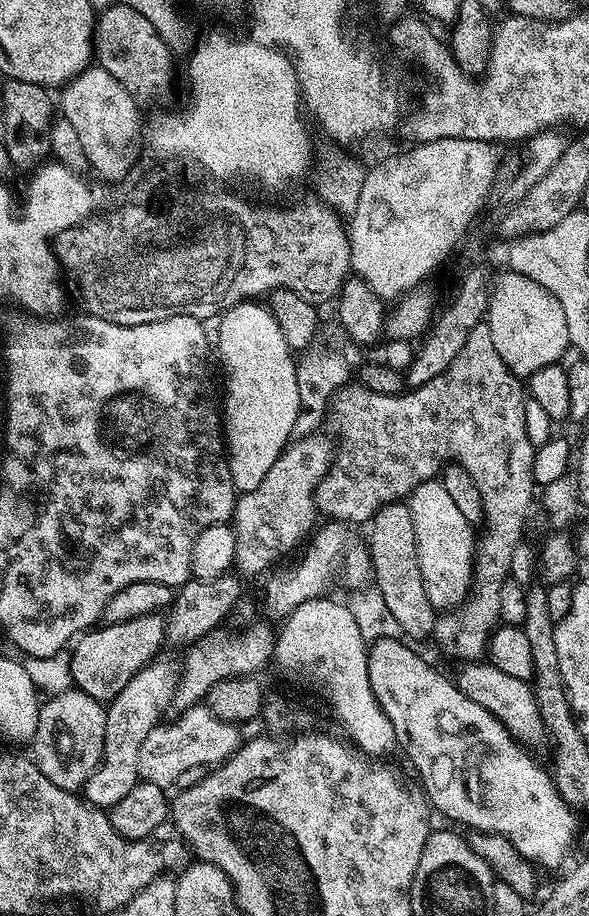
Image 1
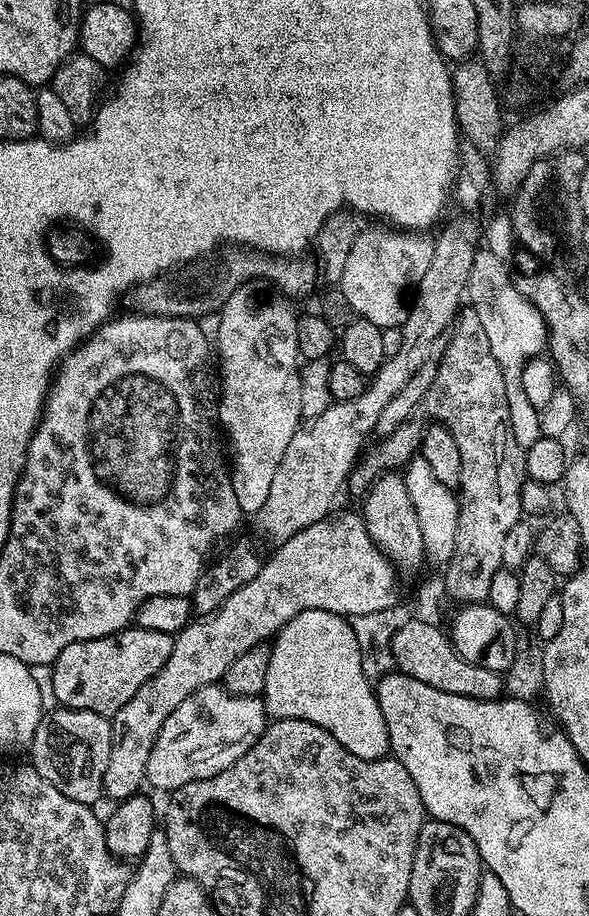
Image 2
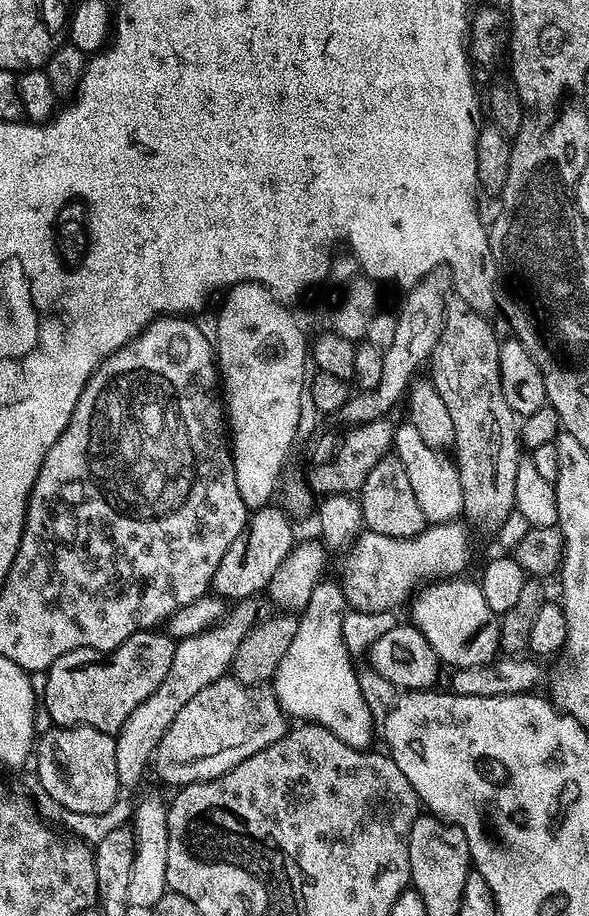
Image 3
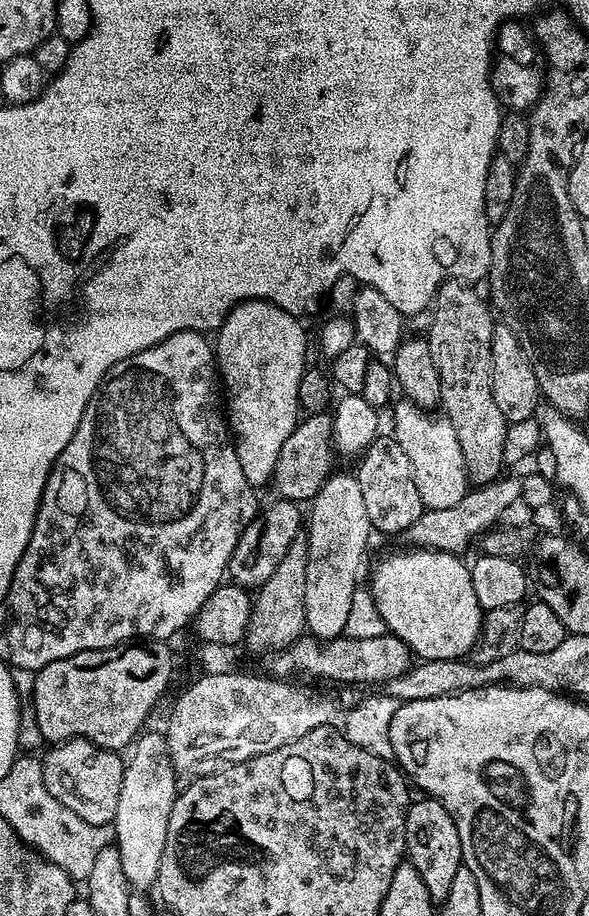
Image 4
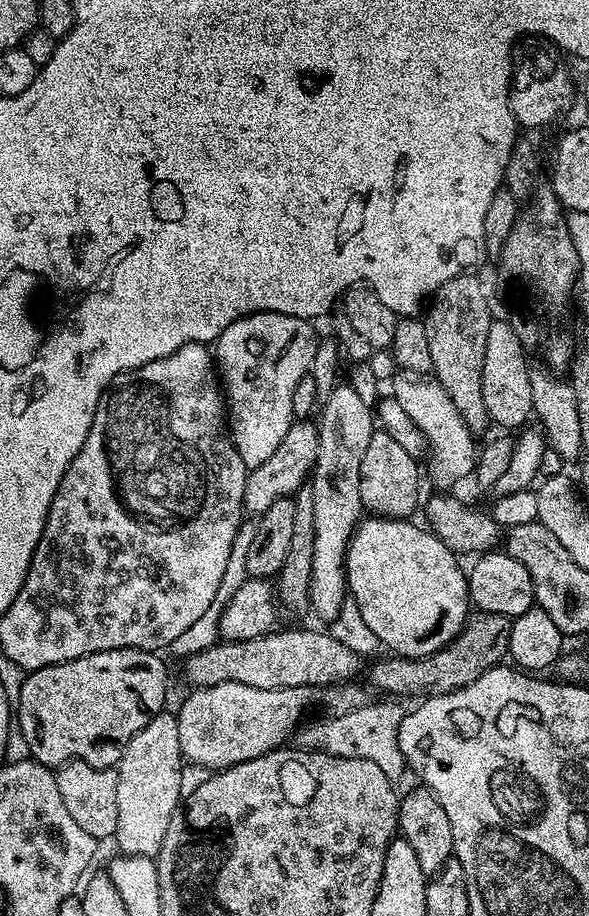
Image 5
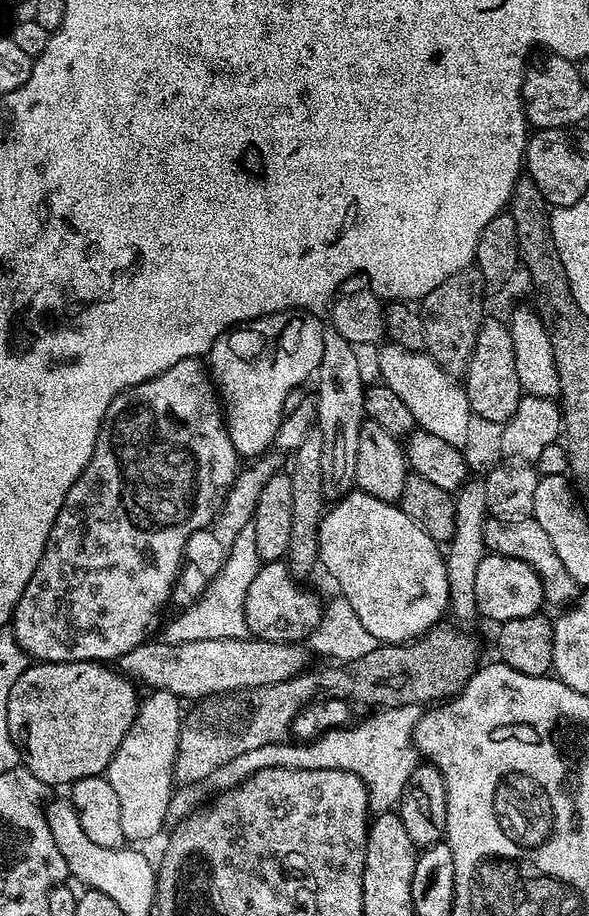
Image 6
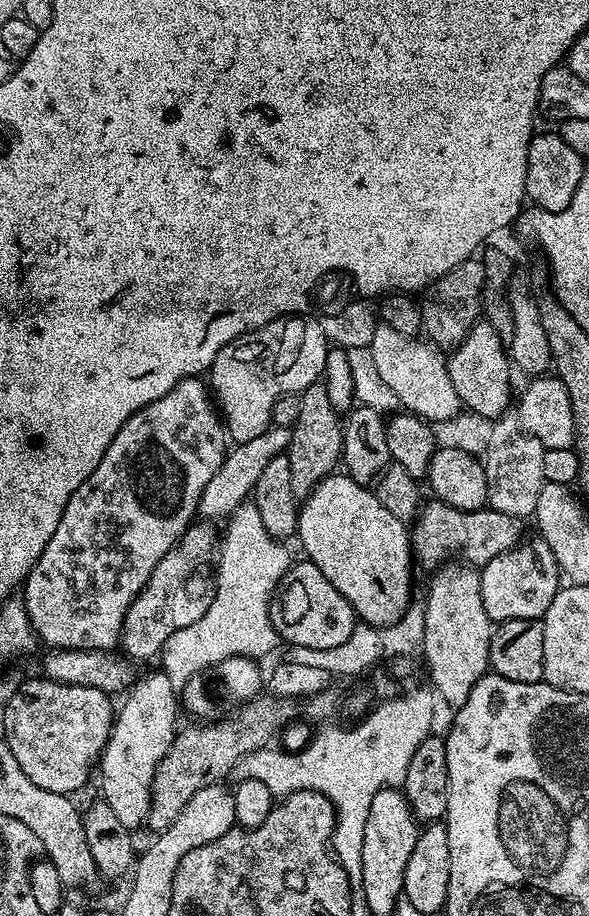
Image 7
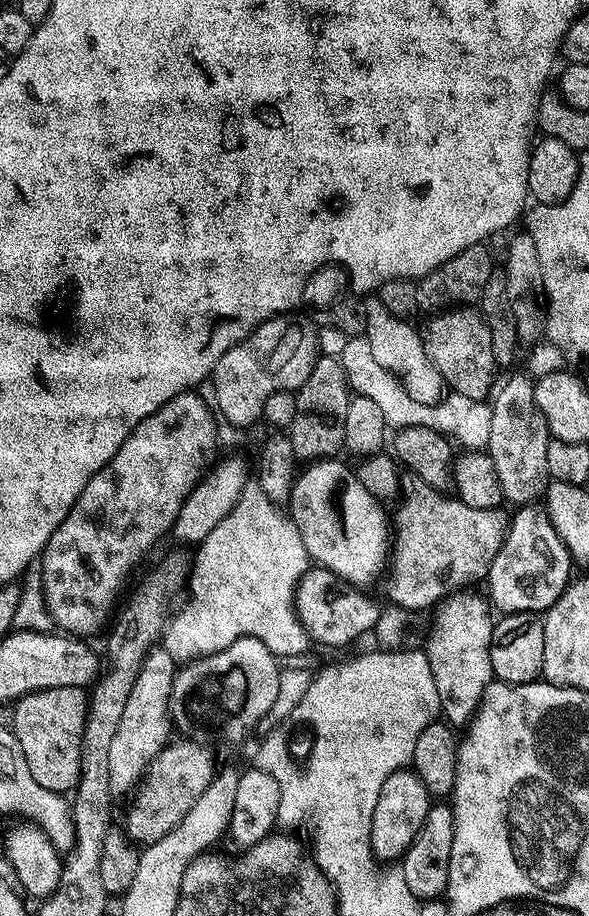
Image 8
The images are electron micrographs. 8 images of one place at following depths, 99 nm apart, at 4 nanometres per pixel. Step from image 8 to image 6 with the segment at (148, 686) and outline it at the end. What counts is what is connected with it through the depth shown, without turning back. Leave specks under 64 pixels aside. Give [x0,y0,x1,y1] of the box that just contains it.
[106,690,182,842]

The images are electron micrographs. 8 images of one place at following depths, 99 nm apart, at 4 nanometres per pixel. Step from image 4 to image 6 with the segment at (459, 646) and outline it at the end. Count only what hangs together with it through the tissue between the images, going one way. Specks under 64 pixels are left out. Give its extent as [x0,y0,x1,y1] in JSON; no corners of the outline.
[318,490,450,644]

